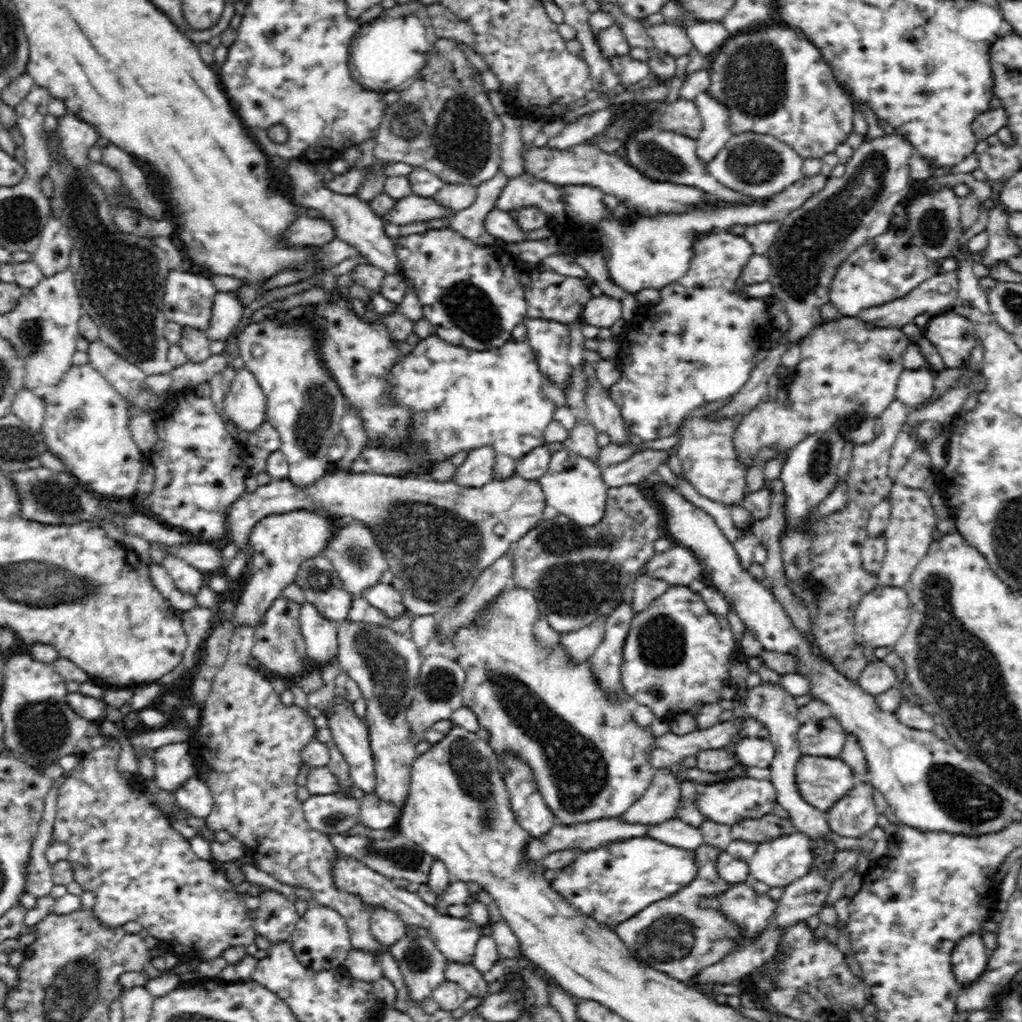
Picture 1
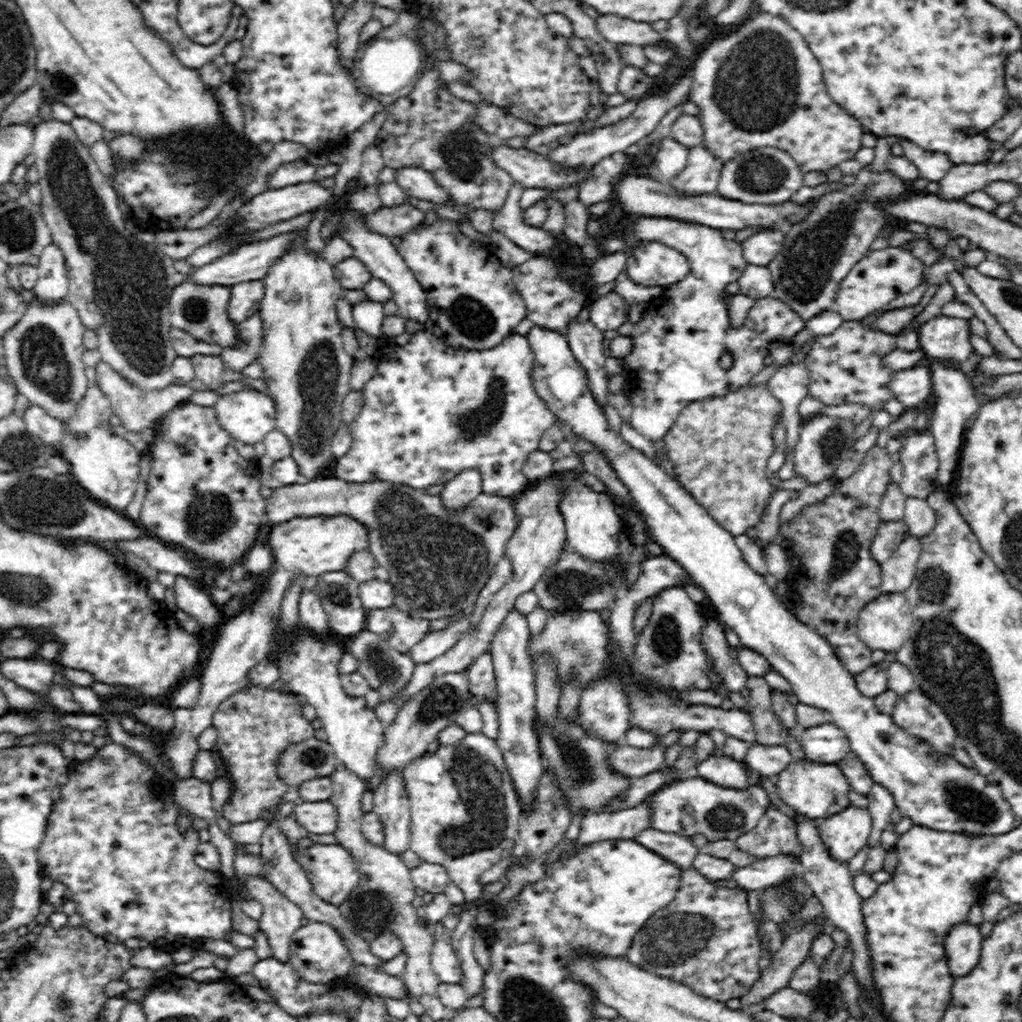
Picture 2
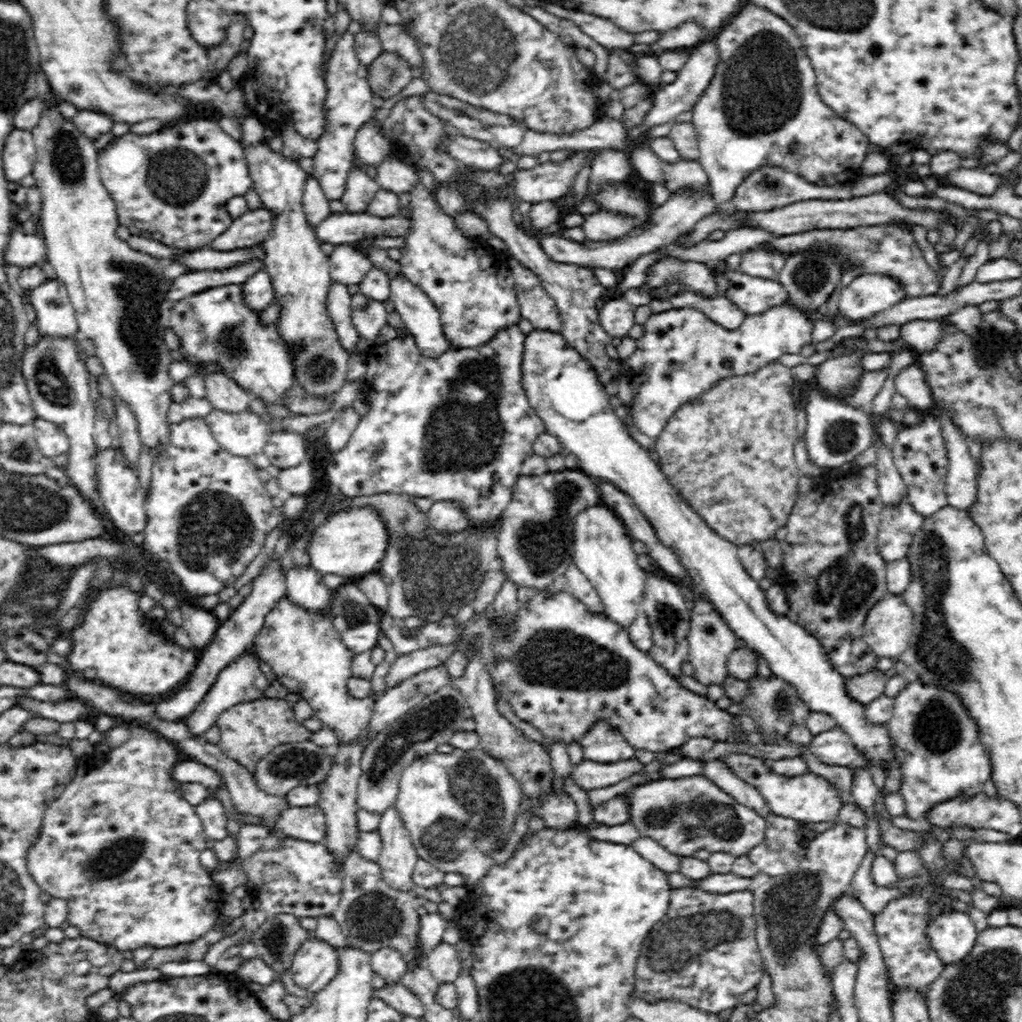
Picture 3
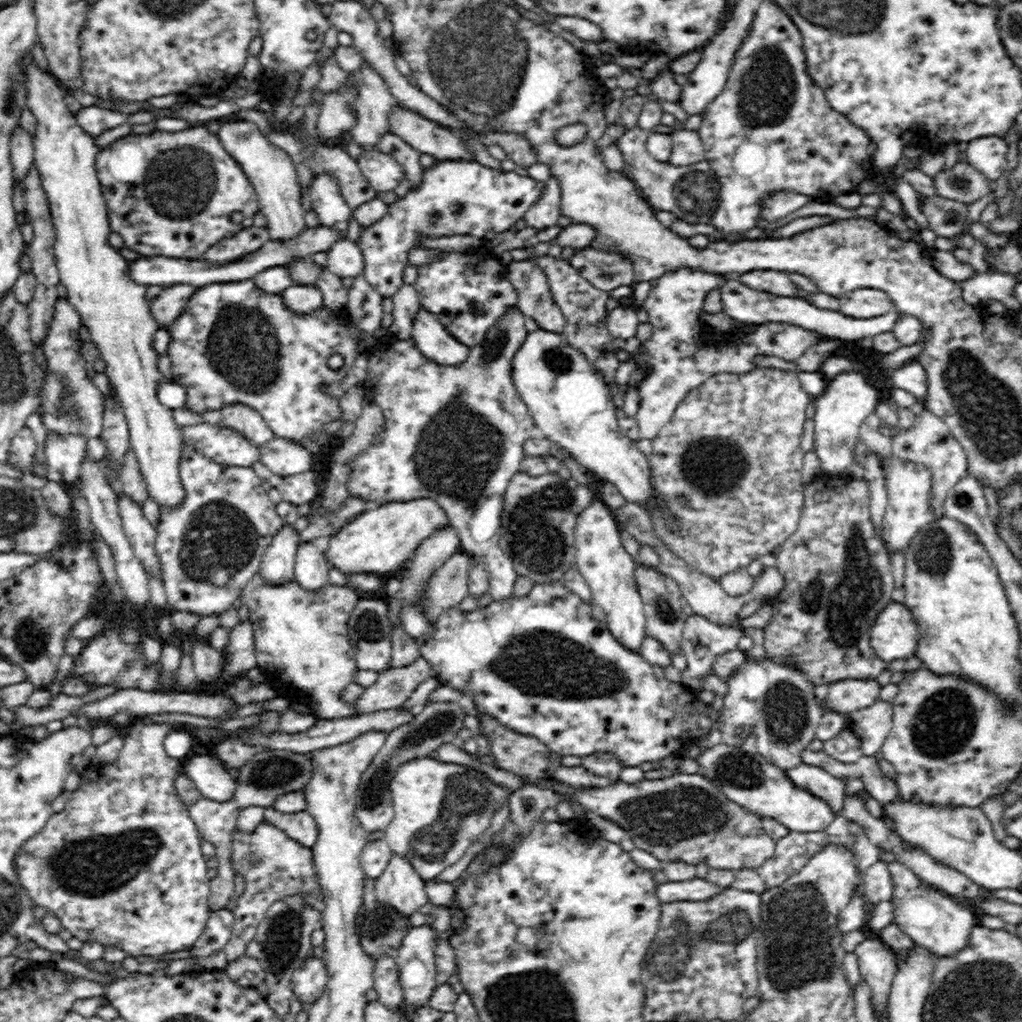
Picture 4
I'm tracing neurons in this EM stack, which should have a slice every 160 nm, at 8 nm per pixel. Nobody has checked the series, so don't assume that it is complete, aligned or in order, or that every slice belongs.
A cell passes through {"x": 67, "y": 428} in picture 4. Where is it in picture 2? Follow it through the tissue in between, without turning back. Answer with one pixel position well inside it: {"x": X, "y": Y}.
{"x": 52, "y": 287}

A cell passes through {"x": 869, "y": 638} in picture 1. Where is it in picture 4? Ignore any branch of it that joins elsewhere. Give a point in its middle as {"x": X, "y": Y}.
{"x": 893, "y": 635}

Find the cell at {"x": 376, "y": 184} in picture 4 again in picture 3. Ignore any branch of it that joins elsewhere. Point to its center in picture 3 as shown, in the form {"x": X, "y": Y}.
{"x": 398, "y": 177}

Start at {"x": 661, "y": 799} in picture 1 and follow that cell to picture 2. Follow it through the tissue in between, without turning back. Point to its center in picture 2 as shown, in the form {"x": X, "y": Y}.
{"x": 627, "y": 824}

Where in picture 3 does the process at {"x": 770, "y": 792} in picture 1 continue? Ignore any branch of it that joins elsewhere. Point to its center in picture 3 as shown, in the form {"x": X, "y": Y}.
{"x": 684, "y": 815}

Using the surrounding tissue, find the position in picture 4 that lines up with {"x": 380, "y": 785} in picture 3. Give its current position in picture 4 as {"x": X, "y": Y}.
{"x": 380, "y": 785}

